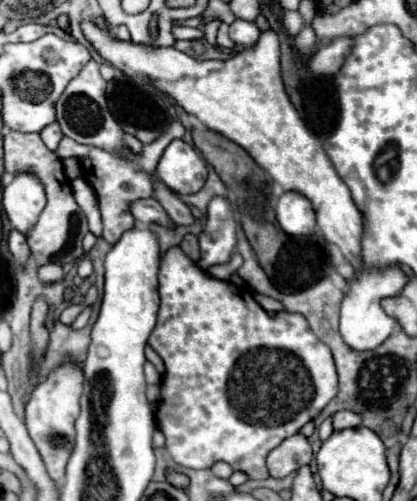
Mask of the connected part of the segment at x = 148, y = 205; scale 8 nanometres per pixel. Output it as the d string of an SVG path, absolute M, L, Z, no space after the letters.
M137 199L131 203L131 215L139 223L161 223L161 225L171 225L165 209L159 205L157 199Z

